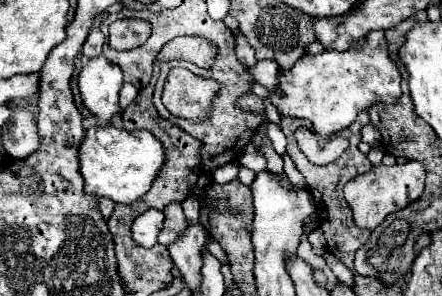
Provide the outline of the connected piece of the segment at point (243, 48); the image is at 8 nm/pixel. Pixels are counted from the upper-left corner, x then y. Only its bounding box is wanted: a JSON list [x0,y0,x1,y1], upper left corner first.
[235,31,255,65]

